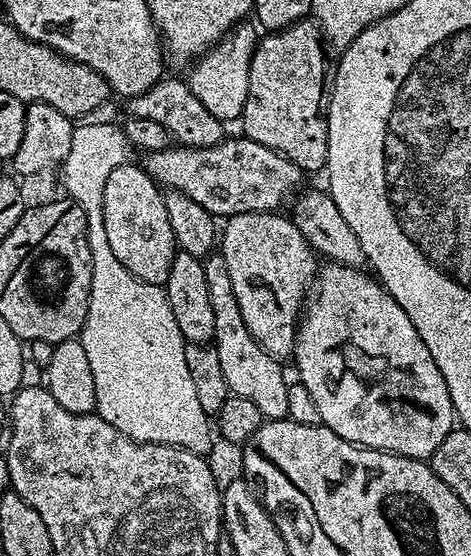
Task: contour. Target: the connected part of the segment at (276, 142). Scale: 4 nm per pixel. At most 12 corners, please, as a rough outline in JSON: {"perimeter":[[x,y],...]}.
{"perimeter":[[321,28],[258,38],[244,138],[326,170]]}

